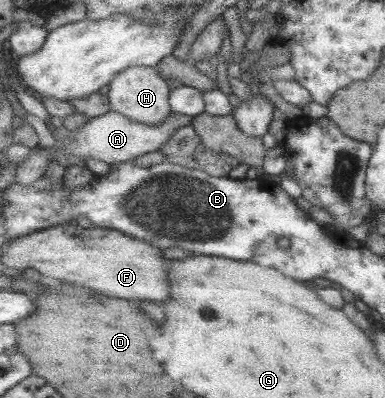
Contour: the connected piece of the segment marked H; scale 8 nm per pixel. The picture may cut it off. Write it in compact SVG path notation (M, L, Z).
M134 66L134 68L126 68L126 70L118 72L108 82L109 90L106 97L111 110L123 114L126 118L131 118L132 121L157 125L171 113L168 104L170 89L168 89L166 81L167 79L156 73L154 67Z

